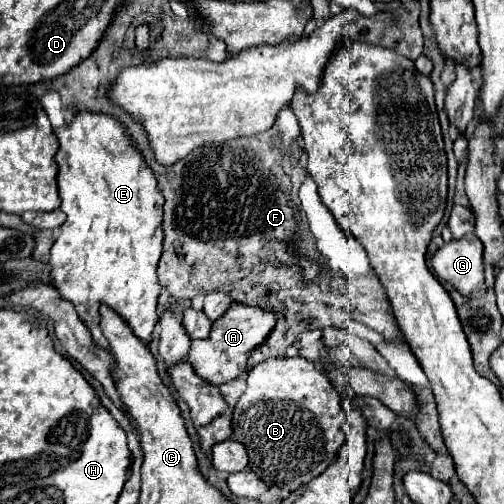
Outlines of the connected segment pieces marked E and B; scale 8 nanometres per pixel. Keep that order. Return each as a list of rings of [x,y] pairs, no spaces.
[[[77,110],[71,118],[69,124],[63,124],[59,128],[53,128],[53,134],[59,140],[59,152],[55,156],[57,164],[59,164],[59,194],[61,194],[61,210],[67,214],[67,220],[63,222],[63,226],[59,228],[61,234],[55,240],[53,248],[51,248],[51,258],[49,258],[49,266],[51,266],[51,278],[55,288],[59,290],[61,298],[71,302],[79,314],[79,318],[85,322],[85,326],[91,330],[95,344],[101,344],[107,348],[105,344],[105,336],[99,330],[99,304],[107,304],[111,310],[115,310],[119,316],[125,318],[125,322],[131,326],[131,330],[143,340],[151,340],[151,334],[155,330],[155,324],[159,322],[157,316],[157,296],[161,292],[161,286],[157,284],[157,262],[161,256],[161,242],[163,242],[163,232],[161,232],[161,220],[163,220],[163,194],[157,186],[157,180],[153,176],[153,170],[147,166],[147,162],[143,160],[141,150],[137,148],[137,144],[133,142],[133,138],[129,136],[127,128],[111,114],[103,114],[103,112],[89,112],[89,110]]]
[[[269,358],[257,366],[247,376],[247,388],[233,410],[233,438],[243,442],[249,454],[249,468],[259,474],[267,486],[279,486],[287,490],[297,490],[315,476],[319,476],[337,456],[345,442],[343,424],[347,422],[347,412],[341,406],[341,396],[337,388],[331,386],[329,378],[307,358]]]

